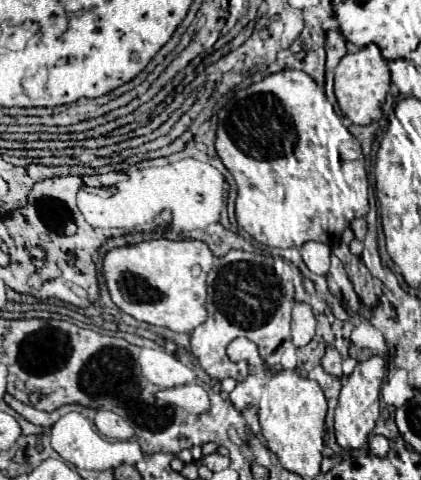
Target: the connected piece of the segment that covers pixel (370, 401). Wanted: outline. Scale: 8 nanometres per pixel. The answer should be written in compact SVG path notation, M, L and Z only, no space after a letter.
M370 357L366 361L360 361L356 365L356 369L352 371L352 375L348 375L344 379L344 387L340 391L338 397L338 405L336 405L336 441L340 447L344 449L360 449L370 431L374 429L374 423L380 415L380 407L378 407L378 397L380 397L380 387L386 375L386 361L382 357Z

